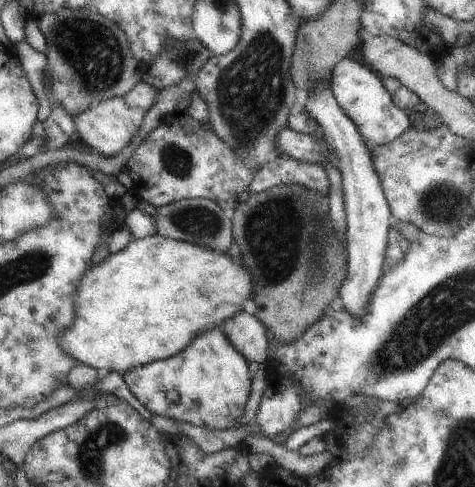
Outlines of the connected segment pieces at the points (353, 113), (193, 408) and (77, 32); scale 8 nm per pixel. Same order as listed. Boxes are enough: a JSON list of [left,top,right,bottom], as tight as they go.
[[329,57,411,149],[122,327,253,430],[34,6,143,117]]

